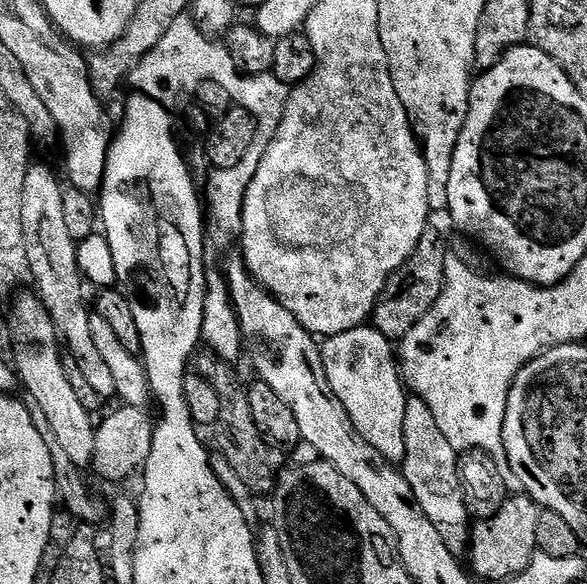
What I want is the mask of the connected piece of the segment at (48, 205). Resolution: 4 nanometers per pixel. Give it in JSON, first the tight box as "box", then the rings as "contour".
{"box":[22,163,116,402],"contour":[[[29,163],[26,182],[22,182],[22,234],[26,238],[26,258],[30,258],[31,283],[36,284],[35,295],[39,296],[46,306],[67,355],[72,356],[74,362],[78,362],[78,370],[82,370],[86,382],[90,382],[94,394],[98,394],[101,401],[108,402],[108,399],[116,396],[116,387],[114,377],[100,351],[96,349],[90,331],[92,314],[90,300],[84,297],[86,281],[78,266],[78,241],[70,238],[62,211],[65,185],[62,180],[60,184],[50,165],[36,163]]]}

